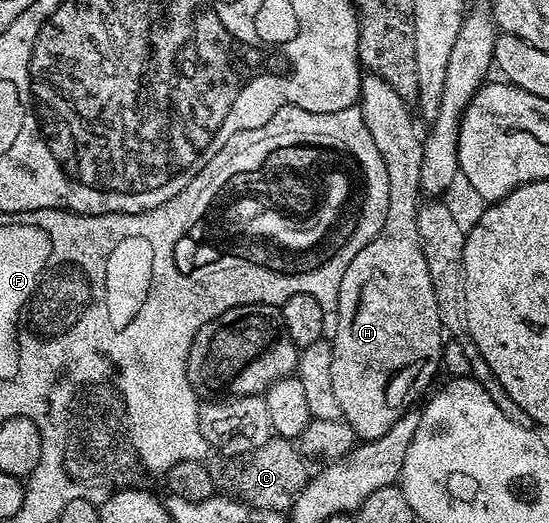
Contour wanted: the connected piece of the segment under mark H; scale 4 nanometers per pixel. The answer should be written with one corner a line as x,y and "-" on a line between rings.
375,74
361,79
358,107
378,152
382,154
382,162
386,162
386,174
390,177
390,206
382,230
378,230
375,238
354,254
342,274
334,313
336,337
330,340
330,378
334,381
334,394
338,397
343,419
348,421
361,441
367,442
385,436
402,414
417,407
420,395
431,386
436,371
441,371
446,329
440,319
438,298
434,294
434,282
430,282
430,266
426,266
424,244
420,241
416,221
422,203
419,178
424,146
422,132
416,129
417,117
414,112
412,117
409,101
402,99
390,82

